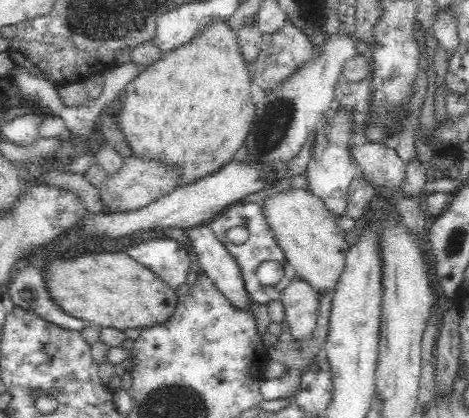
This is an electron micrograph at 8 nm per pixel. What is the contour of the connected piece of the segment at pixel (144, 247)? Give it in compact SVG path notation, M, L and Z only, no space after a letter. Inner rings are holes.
M147 234L124 251L131 259L148 267L174 291L180 285L186 284L186 277L191 273L184 247L172 238L162 239Z

